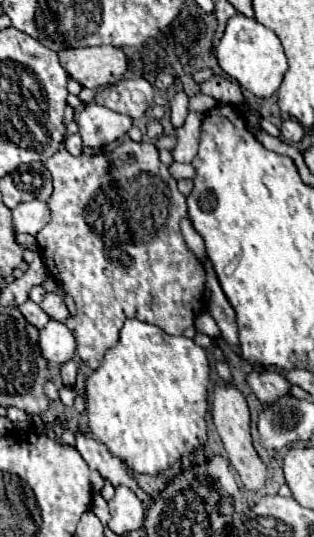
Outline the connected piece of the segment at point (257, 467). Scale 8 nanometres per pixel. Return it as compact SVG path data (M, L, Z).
M218 384L214 390L214 404L212 404L212 418L216 424L216 430L222 438L224 450L228 454L230 466L238 472L240 482L244 484L244 488L248 492L258 492L264 488L264 480L266 480L266 464L262 462L262 458L258 456L258 452L252 446L252 436L250 436L250 412L246 406L244 396L240 394L240 390L236 386L226 386L226 384Z

